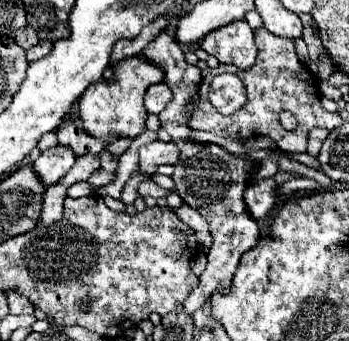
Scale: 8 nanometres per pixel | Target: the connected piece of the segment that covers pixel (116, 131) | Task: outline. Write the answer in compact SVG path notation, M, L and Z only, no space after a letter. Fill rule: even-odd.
M144 56L126 58L124 62L116 62L116 66L110 68L114 72L112 80L94 82L92 88L88 88L78 100L82 128L88 130L90 136L102 138L108 144L118 138L136 138L144 132L144 122L148 118L148 112L144 110L144 94L152 84L164 80L164 70Z

